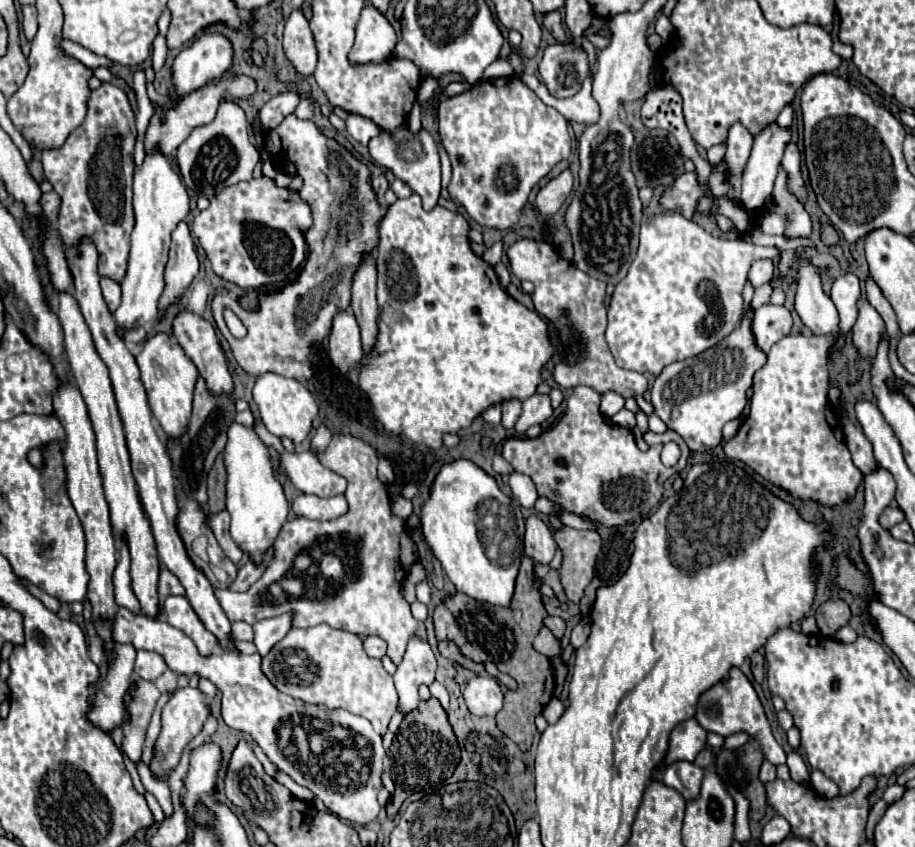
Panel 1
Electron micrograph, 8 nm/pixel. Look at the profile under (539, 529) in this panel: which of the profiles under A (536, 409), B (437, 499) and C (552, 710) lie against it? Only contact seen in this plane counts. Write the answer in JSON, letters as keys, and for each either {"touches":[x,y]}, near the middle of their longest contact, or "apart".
{"A":"apart","B":{"touches":[522,541]},"C":"apart"}

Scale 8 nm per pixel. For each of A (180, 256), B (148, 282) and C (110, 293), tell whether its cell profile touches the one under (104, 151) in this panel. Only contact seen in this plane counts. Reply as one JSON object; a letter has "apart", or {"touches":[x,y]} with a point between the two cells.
{"A":"apart","B":{"touches":[133,226]},"C":{"touches":[111,278]}}

